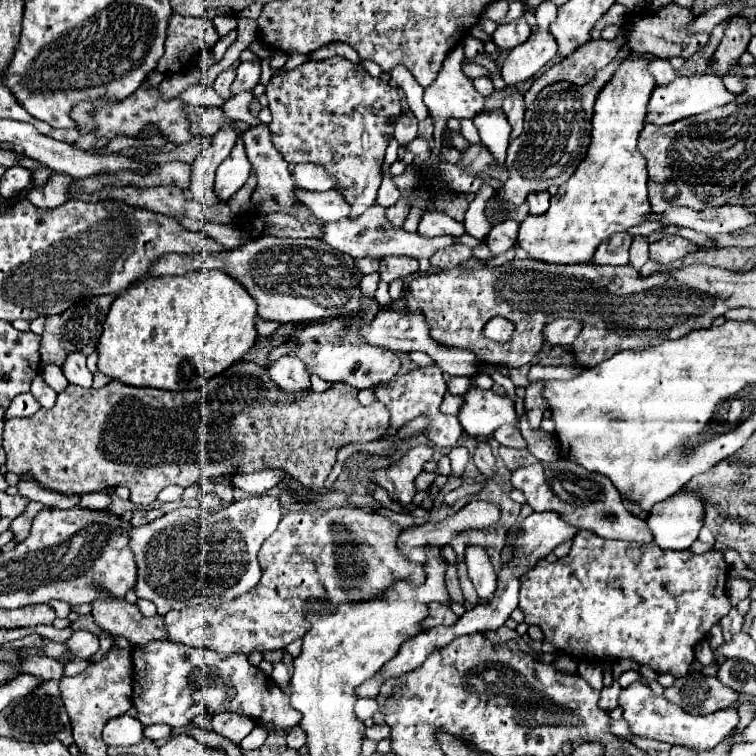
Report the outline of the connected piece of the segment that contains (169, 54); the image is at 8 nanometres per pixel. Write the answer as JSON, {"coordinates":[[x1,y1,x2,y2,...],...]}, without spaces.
{"coordinates":[[172,14,166,38,166,52,160,58,156,70,162,74,180,72,186,66,186,56,200,50,212,50,218,38,220,36,214,24,206,16,190,18]]}

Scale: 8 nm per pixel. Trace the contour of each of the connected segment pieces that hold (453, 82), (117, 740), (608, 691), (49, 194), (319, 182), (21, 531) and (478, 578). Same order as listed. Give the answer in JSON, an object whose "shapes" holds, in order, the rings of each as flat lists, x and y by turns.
{"shapes":[[[458,44,444,60,436,82,432,82,424,92,424,104,428,106,428,114,434,120,434,138,436,140,440,140,444,136,444,132,448,130,450,118,472,118,478,112,482,112,482,106,484,106,482,94,476,92,472,80,468,76,464,76,464,72,462,72,462,60,464,60,464,48,462,48,462,44]],[[124,714,124,716,116,716,112,720,108,720,108,724,102,730,102,740,108,746,132,746,138,744,144,736,142,736,142,724]],[[614,680,612,682,612,686,608,686,608,688,604,688,602,690,602,696,600,696,600,708,604,710,604,712,610,712,610,710,614,710,616,706,618,706,618,694,620,694,620,684]],[[52,174,50,182,44,188,36,188,28,192,28,200,36,208,58,208,68,202,71,177,67,174]],[[298,164,292,172,294,180,296,180,296,186,300,190,318,190,318,192,324,192,324,190,330,190,334,188,334,180,324,172,324,168,316,166,316,164]],[[24,512,24,514,20,514,18,518,14,518,14,522,10,524,10,528,14,530,14,538,16,538,16,540,20,540,20,542,26,540,34,516,36,516,36,514,32,514,32,512]],[[468,546,466,548,466,566,470,580,480,598,490,598,496,590,496,572,488,558,488,552,482,546]]]}

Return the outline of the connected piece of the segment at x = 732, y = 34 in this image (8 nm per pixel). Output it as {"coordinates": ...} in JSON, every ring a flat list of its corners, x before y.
{"coordinates":[[734,16,724,32,724,38,720,42,720,46,716,48,714,56,712,56,712,74,714,76,726,76,730,74,732,66,738,64,738,58,746,52,746,46,750,42,752,34,750,34,750,24,740,18]]}

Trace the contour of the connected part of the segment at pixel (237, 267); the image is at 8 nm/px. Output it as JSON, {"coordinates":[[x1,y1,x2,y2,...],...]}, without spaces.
{"coordinates":[[260,236,248,244,220,254,168,254,160,256,148,276,186,274,196,270,222,270,232,276,258,304,262,320,308,322,340,318,360,310,360,270,350,256,336,252,320,238]]}

